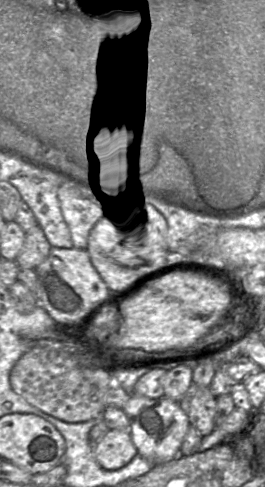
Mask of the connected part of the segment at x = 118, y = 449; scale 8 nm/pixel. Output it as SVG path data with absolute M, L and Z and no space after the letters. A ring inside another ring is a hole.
M109 429L93 451L98 464L107 471L123 468L138 454L129 431L121 429Z

